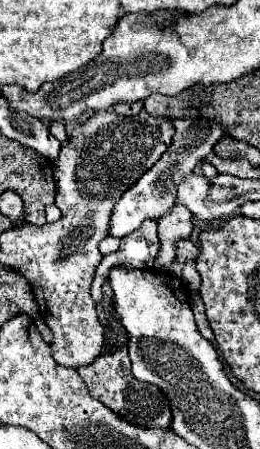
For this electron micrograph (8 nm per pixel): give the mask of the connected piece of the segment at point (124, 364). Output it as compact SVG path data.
M126 346L118 348L116 352L100 354L90 366L78 368L80 378L86 382L88 392L92 398L104 402L112 412L116 412L122 420L136 424L140 428L170 428L172 410L170 402L162 390L156 390L154 384L138 382L130 372L130 358Z

